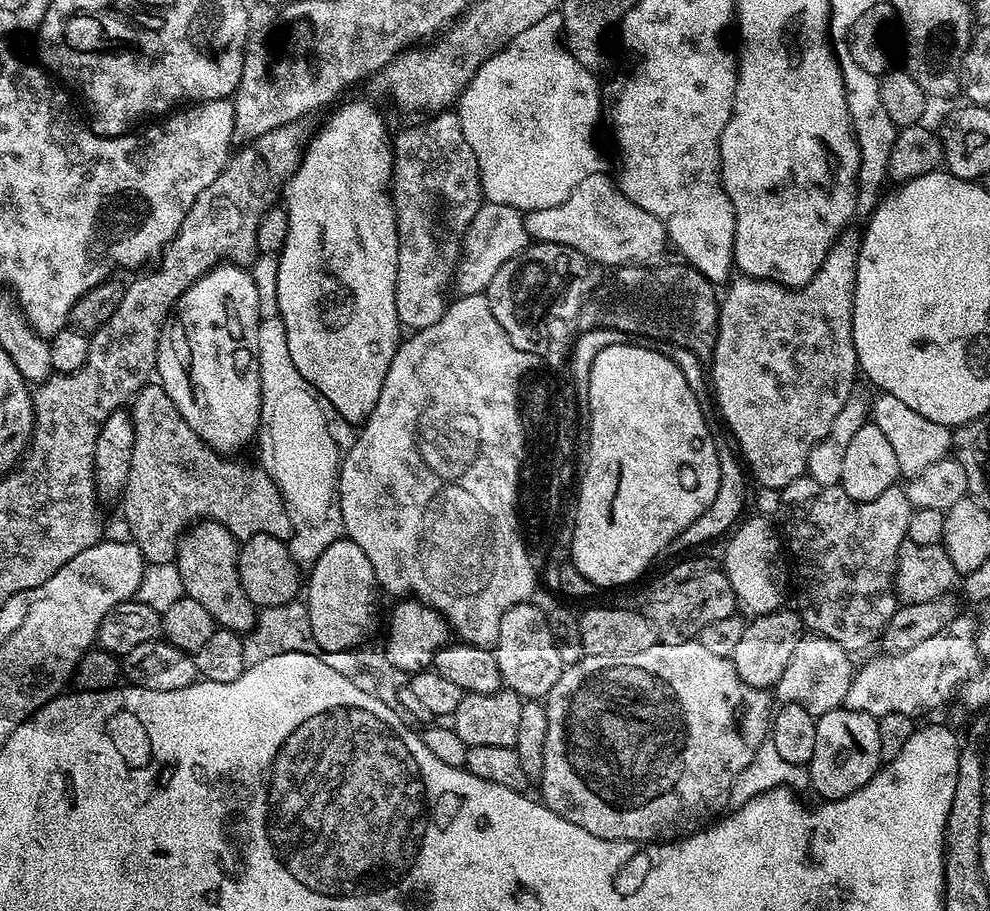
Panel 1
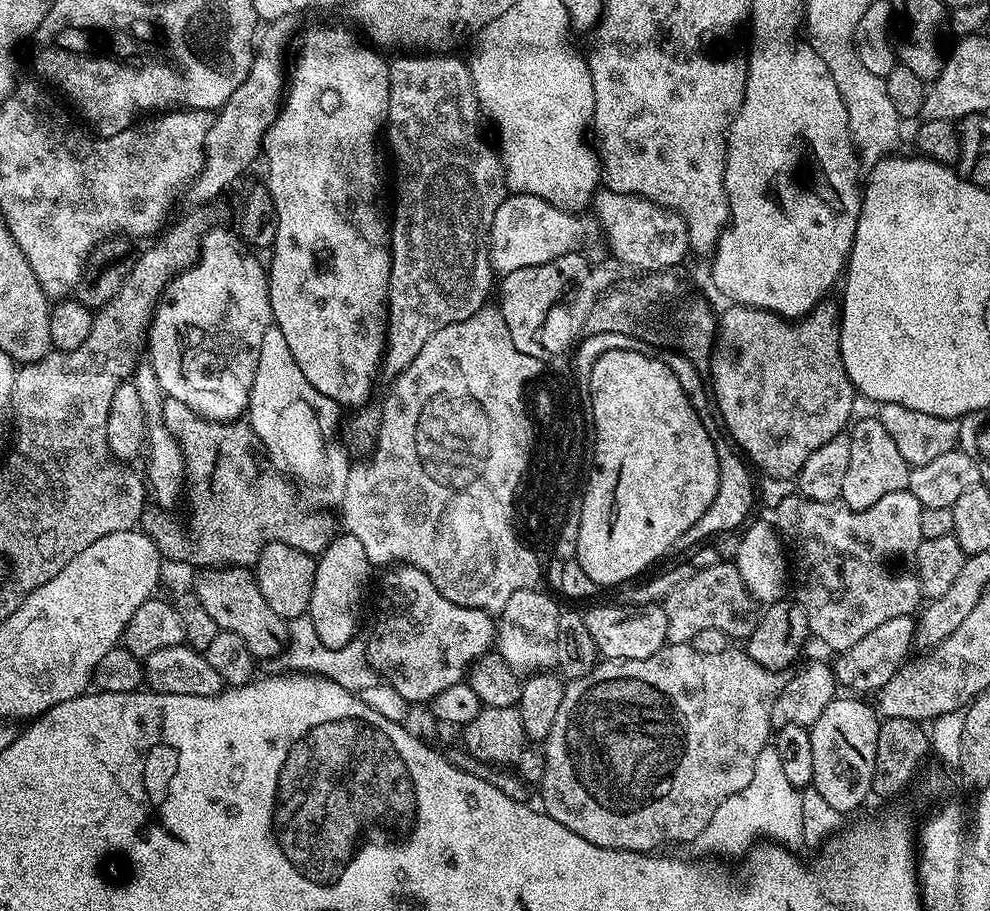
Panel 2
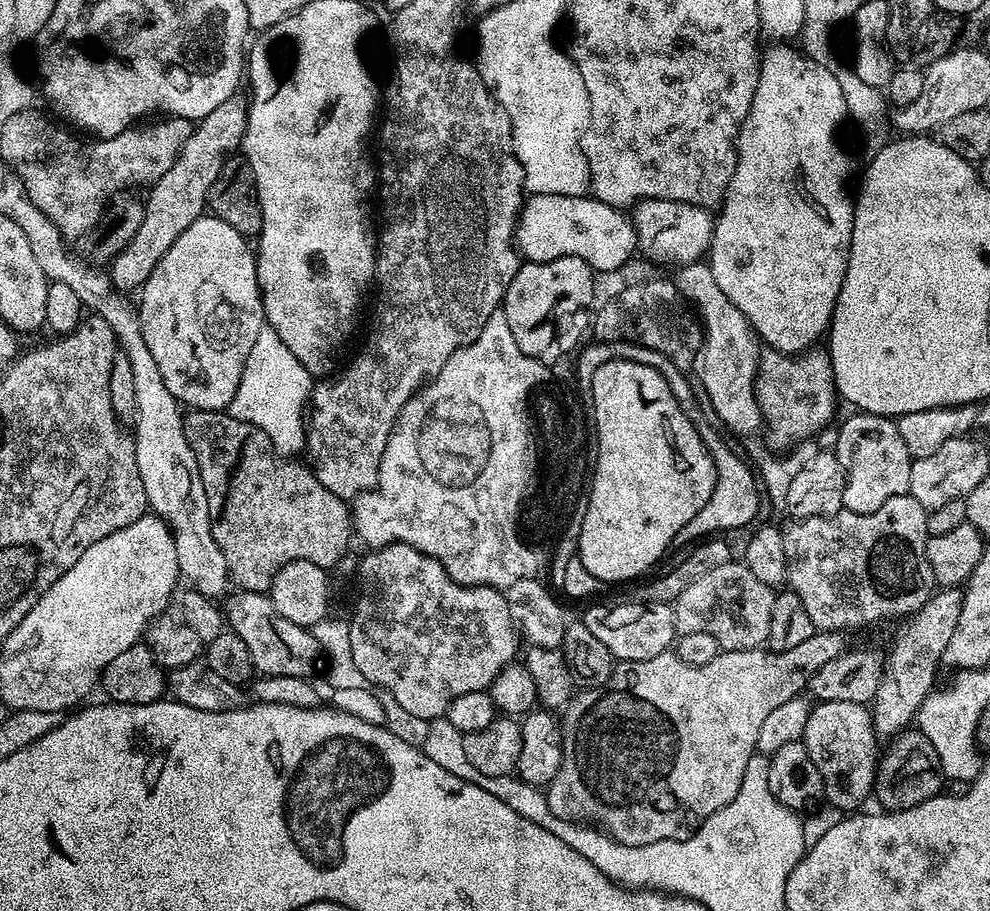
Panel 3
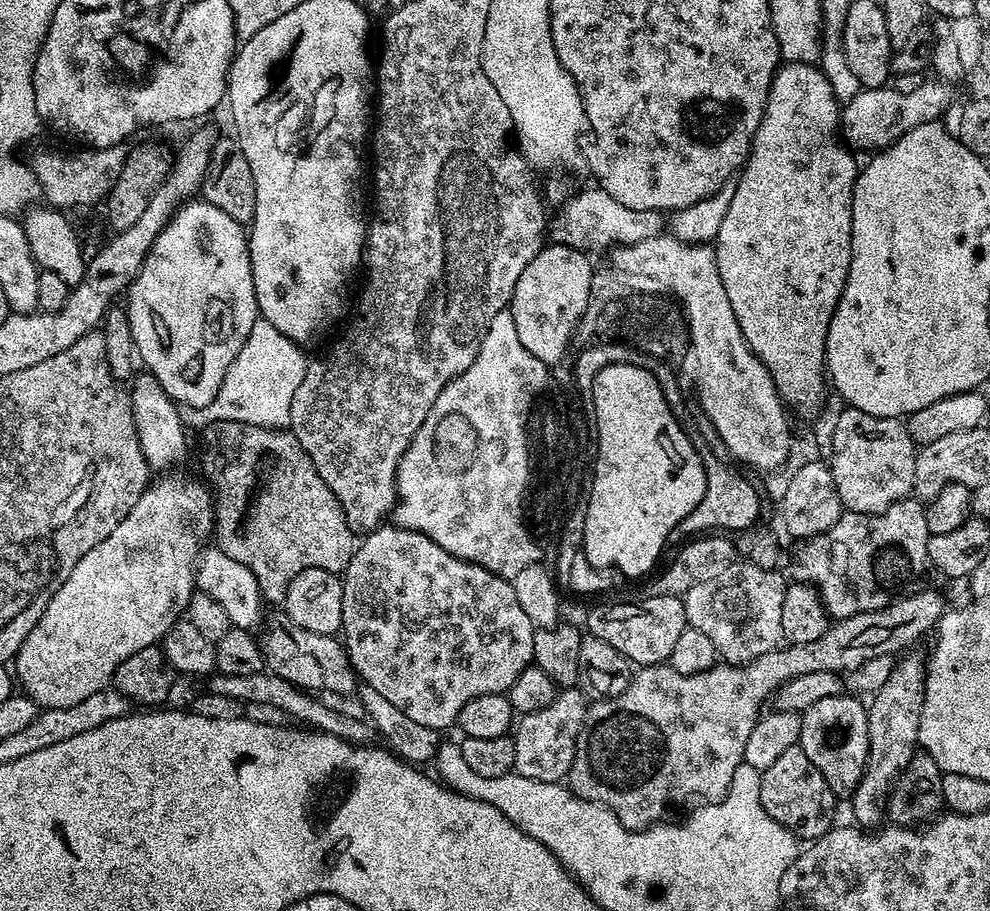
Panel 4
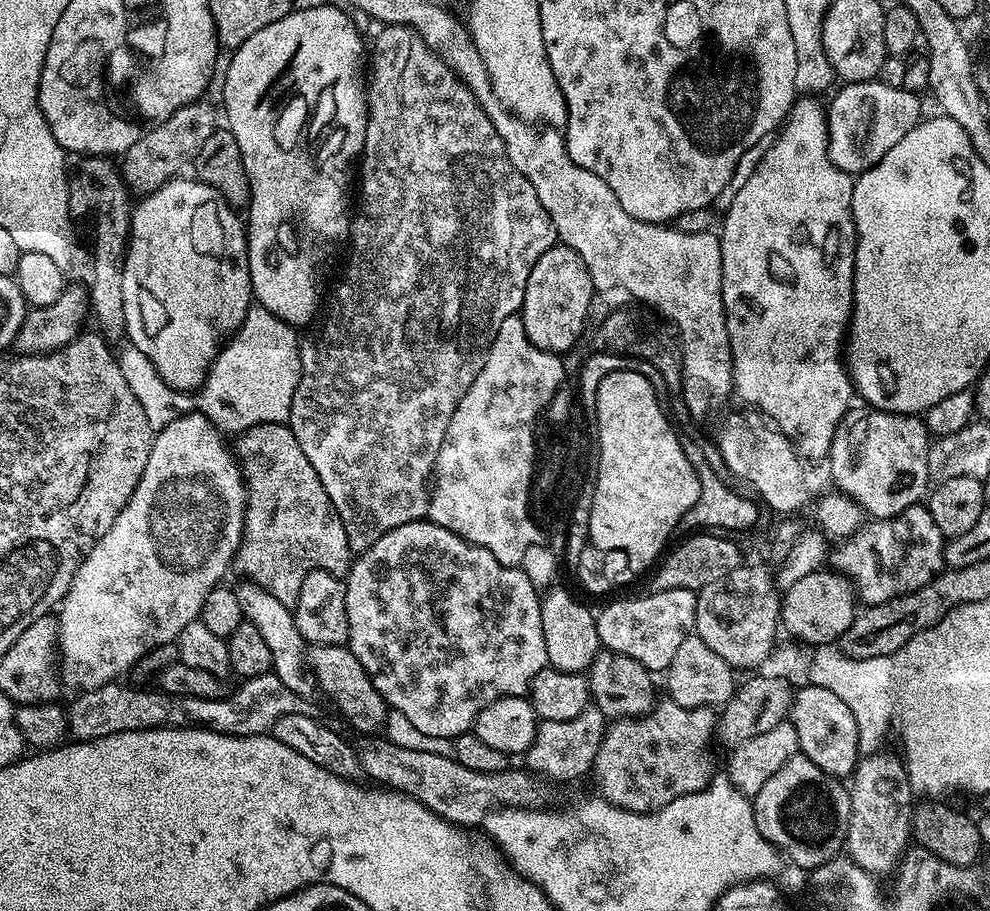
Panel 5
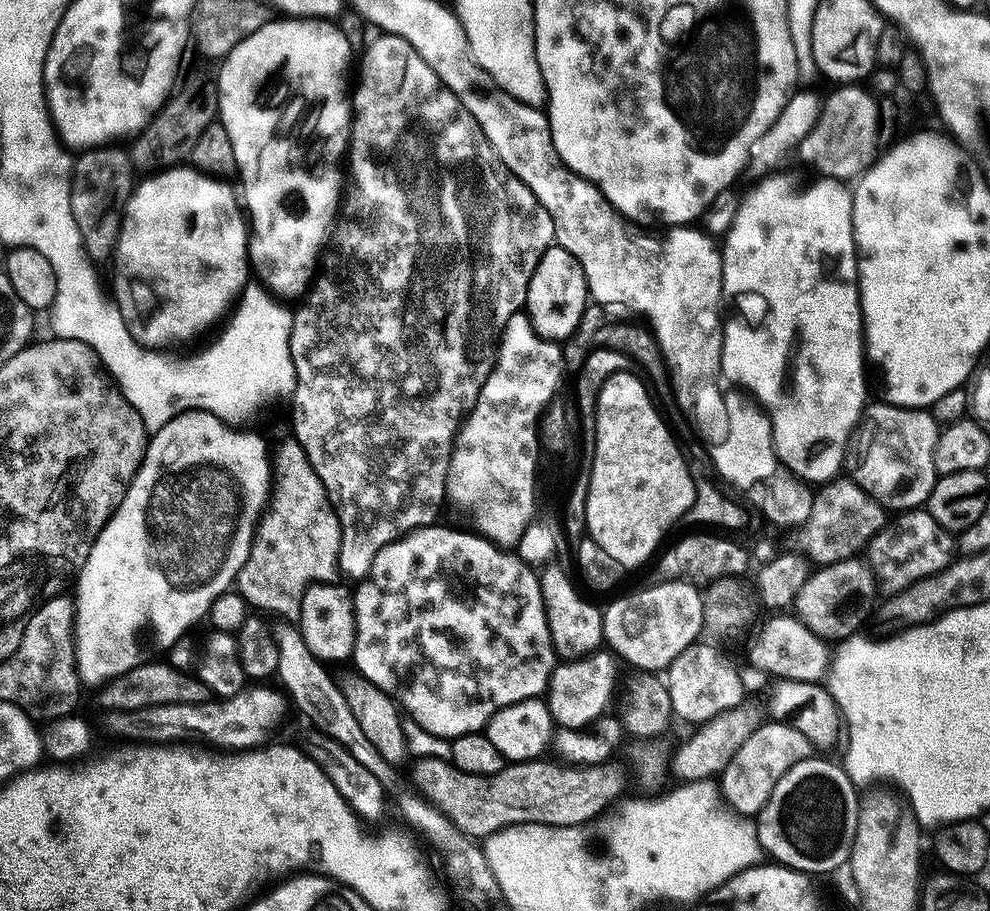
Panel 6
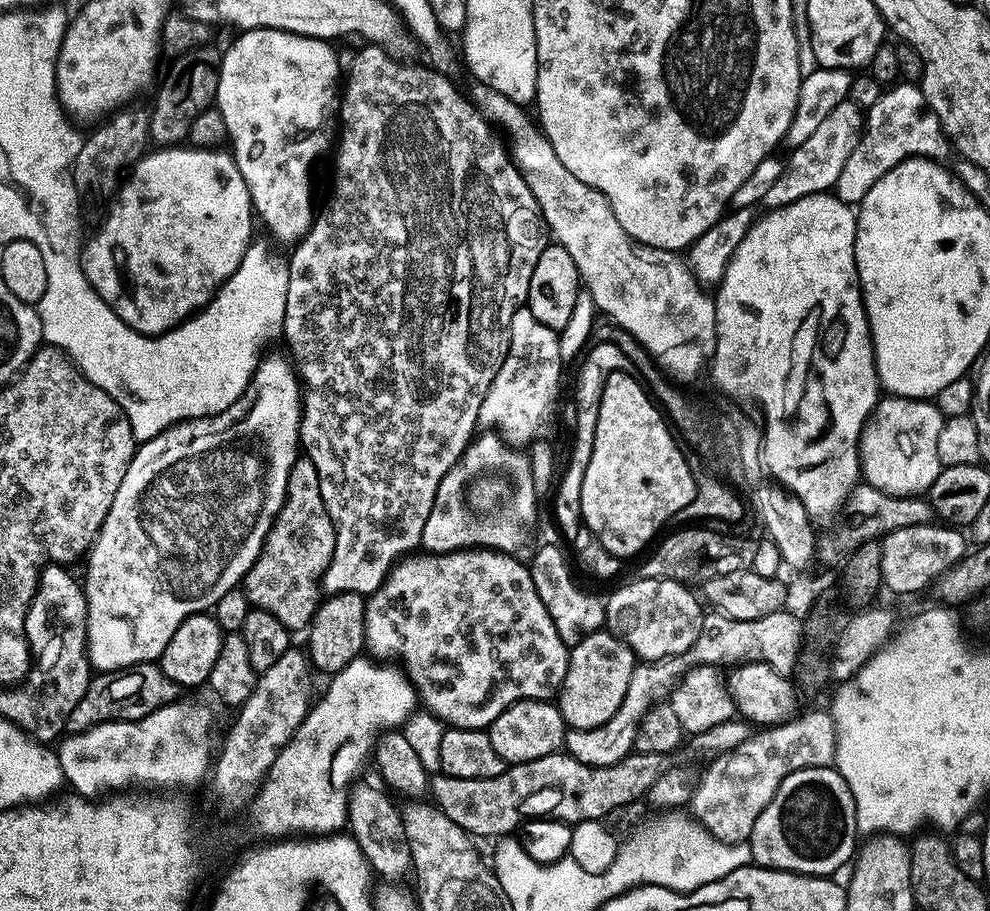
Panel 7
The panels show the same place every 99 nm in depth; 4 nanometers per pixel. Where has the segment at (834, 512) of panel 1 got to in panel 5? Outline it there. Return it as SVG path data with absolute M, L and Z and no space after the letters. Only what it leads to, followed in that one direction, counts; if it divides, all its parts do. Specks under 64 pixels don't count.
M918 503L907 508L902 514L891 516L889 520L869 519L860 525L852 536L839 541L831 549L830 564L835 571L851 582L859 603L864 606L890 602L908 592L916 592L926 586L939 572L945 571L944 546L946 537L938 530L934 518L930 518L927 507Z

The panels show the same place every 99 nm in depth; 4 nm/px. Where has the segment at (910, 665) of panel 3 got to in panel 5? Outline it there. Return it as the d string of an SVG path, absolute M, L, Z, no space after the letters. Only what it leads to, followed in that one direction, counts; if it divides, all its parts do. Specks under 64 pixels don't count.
M880 750L861 757L848 786L851 816L845 851L856 865L875 876L893 873L901 856L907 851L911 841L914 807L912 784L903 759L899 755L883 752Z

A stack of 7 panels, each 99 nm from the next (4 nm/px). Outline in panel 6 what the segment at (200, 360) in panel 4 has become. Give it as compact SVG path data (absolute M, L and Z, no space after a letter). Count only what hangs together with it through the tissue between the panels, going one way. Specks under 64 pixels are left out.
M173 166L163 170L153 171L151 174L145 176L148 177L141 184L139 181L133 187L132 197L128 199L124 207L124 217L120 223L120 232L116 236L116 243L114 245L114 259L111 261L111 264L113 264L112 288L110 284L110 292L133 338L146 348L160 350L165 347L164 343L167 340L188 340L191 336L198 335L199 332L210 327L220 315L223 317L229 311L230 305L239 297L245 284L249 283L250 280L250 261L248 259L250 228L246 223L246 216L242 211L242 204L238 199L237 189L235 192L228 185L228 182L217 178L215 175L191 166Z

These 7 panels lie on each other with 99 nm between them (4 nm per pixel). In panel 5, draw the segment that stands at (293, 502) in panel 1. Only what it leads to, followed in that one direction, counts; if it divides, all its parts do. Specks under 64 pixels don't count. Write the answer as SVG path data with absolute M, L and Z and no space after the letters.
M259 306L249 308L244 325L217 352L216 361L208 369L204 385L198 389L195 395L178 392L175 388L171 388L160 377L158 370L154 370L150 358L146 358L146 354L142 354L137 348L124 346L124 349L119 349L118 359L122 378L126 378L130 390L134 390L134 398L138 398L138 402L142 402L142 410L146 410L146 418L153 430L166 427L169 420L175 420L178 414L191 412L193 409L200 412L207 420L212 421L224 434L229 434L228 432L239 434L259 424L283 424L287 421L292 409L294 390L300 381L300 346L297 329L282 322L274 314L270 314Z

